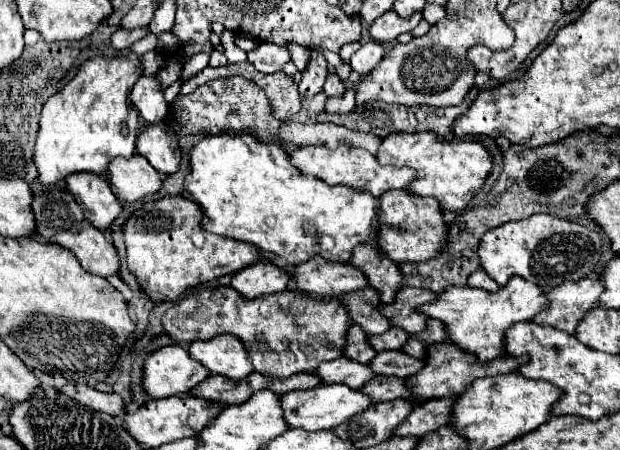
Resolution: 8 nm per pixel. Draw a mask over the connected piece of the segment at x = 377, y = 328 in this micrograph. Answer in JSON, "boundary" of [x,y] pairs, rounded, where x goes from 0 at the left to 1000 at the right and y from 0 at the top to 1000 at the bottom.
{"boundary":[[[590,636],[584,644],[558,653],[552,667],[561,676],[571,716],[581,720],[594,747],[616,742],[629,729],[629,716],[623,716],[623,707],[610,698],[610,680],[616,680],[616,671],[610,667],[610,644]]]}

